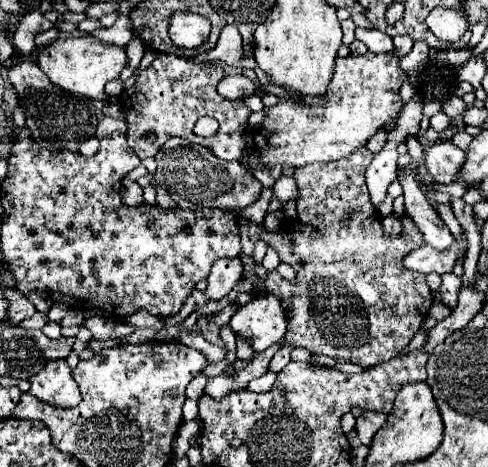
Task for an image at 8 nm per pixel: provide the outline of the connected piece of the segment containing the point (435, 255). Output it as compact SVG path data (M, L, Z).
M462 239L462 241L454 241L454 245L450 245L448 249L444 251L438 251L430 245L422 245L420 249L408 253L408 257L404 257L404 265L412 271L422 271L422 273L452 273L456 261L464 261L466 257L466 249L468 249L468 243Z

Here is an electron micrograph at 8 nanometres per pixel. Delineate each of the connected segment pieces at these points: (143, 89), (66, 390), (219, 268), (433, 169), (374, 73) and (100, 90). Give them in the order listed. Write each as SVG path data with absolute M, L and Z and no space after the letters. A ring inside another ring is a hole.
M158 53L148 69L138 71L138 83L130 89L124 89L120 95L120 107L128 121L128 145L138 153L140 159L146 159L154 157L154 147L160 149L168 137L186 137L198 145L206 145L222 161L238 161L246 149L252 149L252 143L244 141L244 131L252 111L244 105L244 101L228 101L218 93L218 83L224 77L224 69L210 61L194 63L176 55ZM204 115L216 115L214 119L220 121L220 131L208 139L208 143L200 143L200 137L196 137L192 131L192 125ZM148 131L156 133L154 143L146 141L144 135Z
M48 361L44 373L32 377L30 395L52 407L62 407L62 409L76 407L82 399L66 361Z
M240 257L216 261L216 265L212 265L212 271L208 275L208 287L204 291L204 297L208 301L224 299L240 281L240 273L242 273Z
M438 141L426 151L426 167L438 183L458 181L466 153L450 141Z
M368 51L366 55L358 57L338 57L322 105L308 107L298 101L278 101L278 105L264 109L264 125L254 135L256 149L262 153L262 161L270 167L276 163L304 167L318 161L328 163L348 157L356 149L364 147L376 131L398 119L402 111L402 83L408 81L414 91L420 91L422 77L422 69L404 73L398 65L398 59L390 53L378 55Z
M82 35L82 37L60 37L50 45L42 47L38 55L38 65L40 69L44 69L44 73L54 85L68 93L110 101L110 95L104 91L104 87L106 83L120 77L122 69L128 65L128 57L124 47L104 43L92 35Z

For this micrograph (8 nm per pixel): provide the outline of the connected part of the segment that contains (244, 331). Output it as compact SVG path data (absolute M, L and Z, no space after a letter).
M272 295L252 297L244 307L240 307L230 319L230 329L250 341L254 351L264 351L284 339L288 321L280 301Z

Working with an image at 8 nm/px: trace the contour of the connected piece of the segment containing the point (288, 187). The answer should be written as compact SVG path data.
M282 175L280 179L276 179L272 191L274 191L274 195L276 195L282 203L286 203L288 199L298 199L296 181L294 181L294 177L288 177L288 175Z

